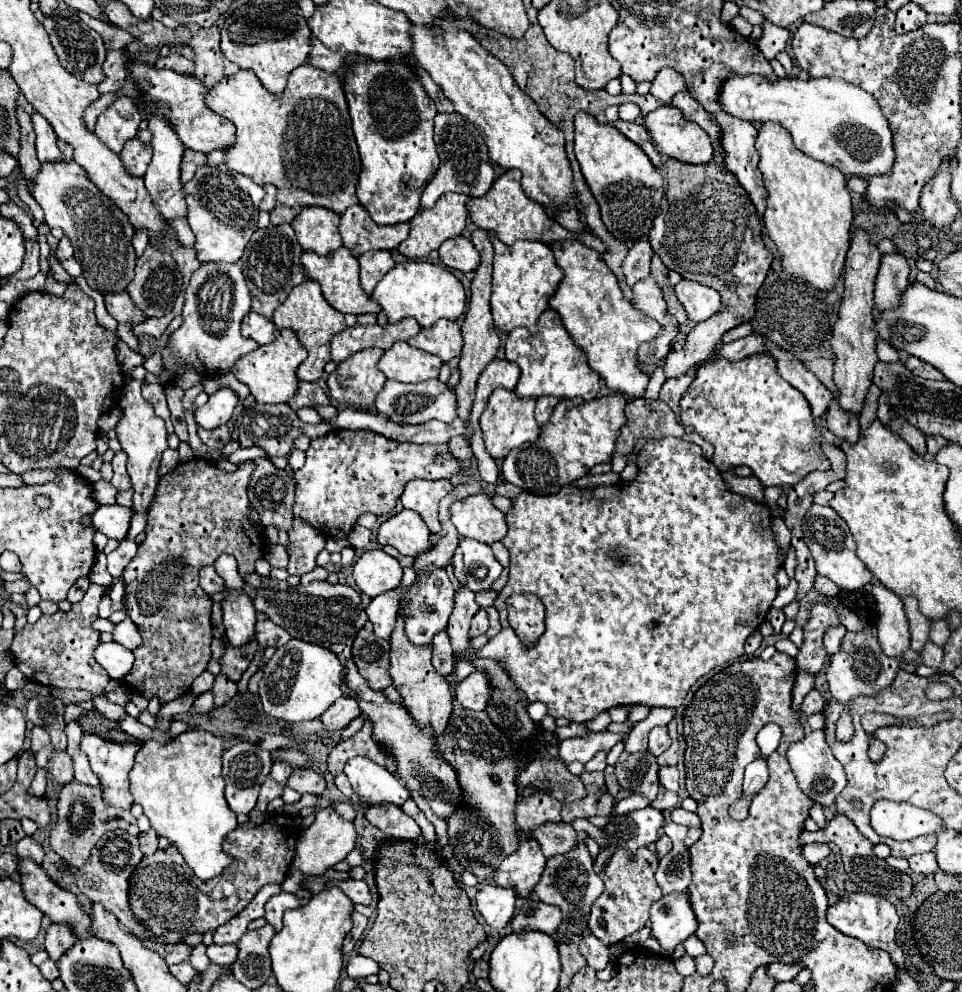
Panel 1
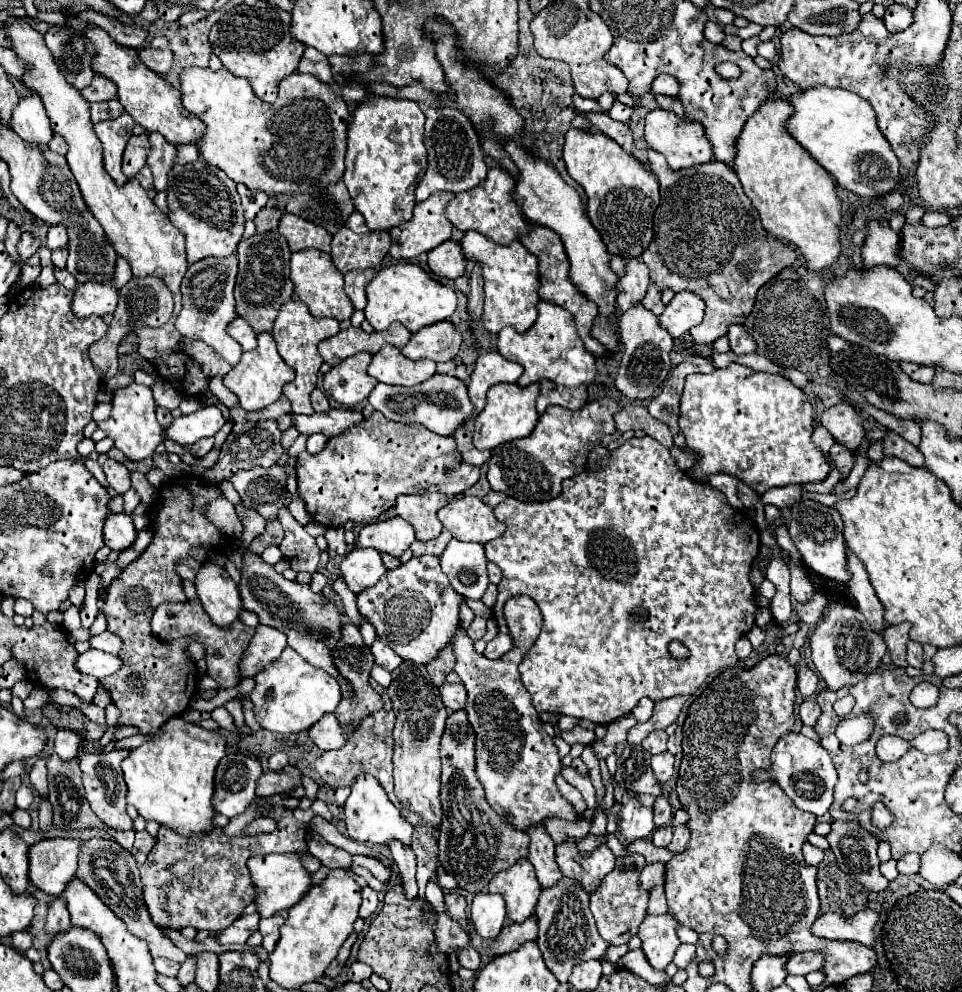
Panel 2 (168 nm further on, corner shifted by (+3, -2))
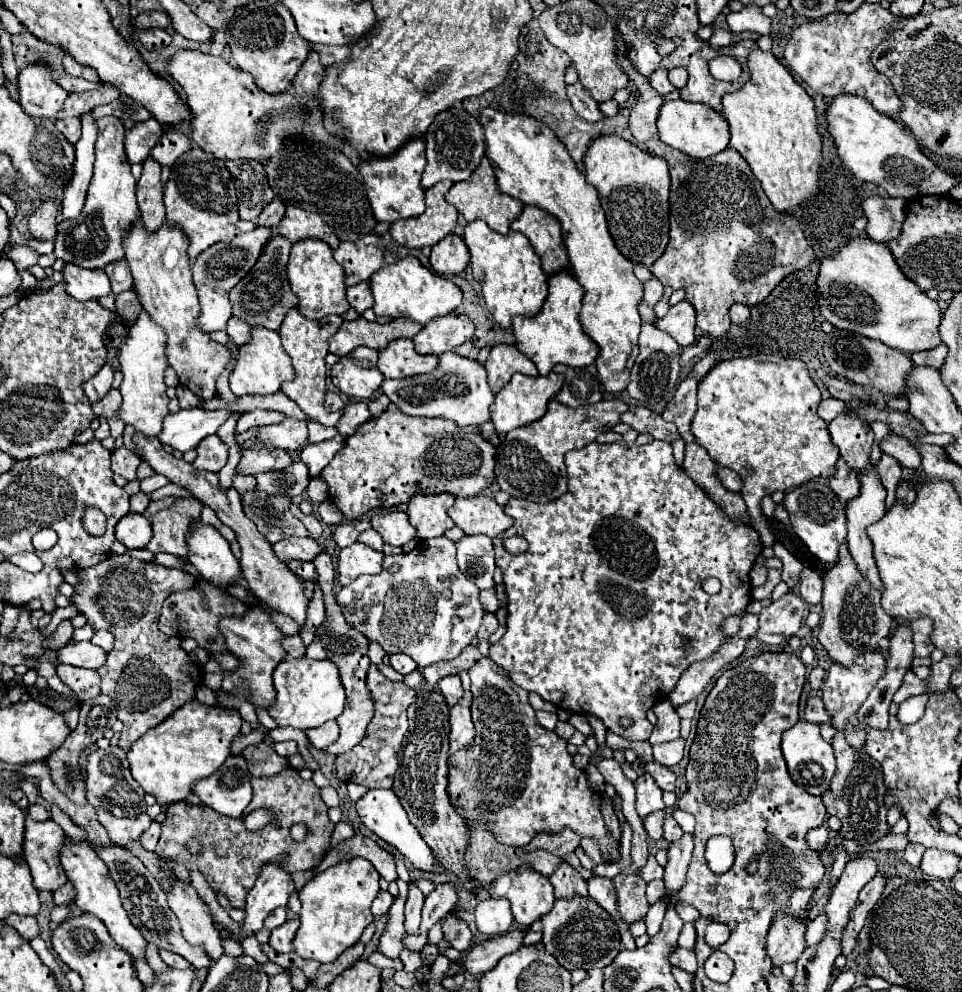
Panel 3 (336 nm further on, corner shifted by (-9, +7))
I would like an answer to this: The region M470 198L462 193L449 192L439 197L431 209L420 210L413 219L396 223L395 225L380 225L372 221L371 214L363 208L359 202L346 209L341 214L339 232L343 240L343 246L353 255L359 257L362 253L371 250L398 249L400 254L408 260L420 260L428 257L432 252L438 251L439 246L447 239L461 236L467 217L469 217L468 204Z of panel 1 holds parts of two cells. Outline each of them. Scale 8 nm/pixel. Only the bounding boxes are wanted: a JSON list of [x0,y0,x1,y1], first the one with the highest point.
[[396,192,470,260],[339,202,409,257]]

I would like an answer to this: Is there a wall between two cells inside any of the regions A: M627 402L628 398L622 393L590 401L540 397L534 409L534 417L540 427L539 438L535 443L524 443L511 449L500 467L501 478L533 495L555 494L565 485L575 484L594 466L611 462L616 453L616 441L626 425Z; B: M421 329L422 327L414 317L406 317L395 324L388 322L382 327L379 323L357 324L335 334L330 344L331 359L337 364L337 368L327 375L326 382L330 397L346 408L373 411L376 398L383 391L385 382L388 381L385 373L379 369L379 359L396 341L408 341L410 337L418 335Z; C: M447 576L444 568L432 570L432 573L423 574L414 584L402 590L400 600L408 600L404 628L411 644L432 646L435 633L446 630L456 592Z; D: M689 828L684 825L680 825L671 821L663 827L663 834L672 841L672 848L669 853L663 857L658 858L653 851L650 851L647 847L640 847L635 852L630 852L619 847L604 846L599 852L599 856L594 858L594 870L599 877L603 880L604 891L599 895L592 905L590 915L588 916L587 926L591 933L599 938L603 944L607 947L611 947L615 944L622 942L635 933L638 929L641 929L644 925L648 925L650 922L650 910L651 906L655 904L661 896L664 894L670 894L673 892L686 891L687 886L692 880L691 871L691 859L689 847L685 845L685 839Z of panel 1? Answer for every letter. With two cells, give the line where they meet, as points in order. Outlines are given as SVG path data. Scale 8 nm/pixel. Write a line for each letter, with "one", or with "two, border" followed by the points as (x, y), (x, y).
A: two, border (559, 400), (546, 423), (540, 428)
B: two, border (384, 351), (377, 347), (364, 348), (337, 364)
C: one
D: two, border (660, 858), (655, 869), (654, 879), (664, 893)

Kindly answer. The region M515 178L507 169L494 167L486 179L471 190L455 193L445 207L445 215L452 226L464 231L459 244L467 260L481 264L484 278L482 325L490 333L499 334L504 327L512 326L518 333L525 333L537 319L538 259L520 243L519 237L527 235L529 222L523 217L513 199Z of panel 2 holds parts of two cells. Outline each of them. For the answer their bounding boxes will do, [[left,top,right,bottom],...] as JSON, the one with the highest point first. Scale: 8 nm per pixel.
[[445,168,530,245],[459,231,540,334]]

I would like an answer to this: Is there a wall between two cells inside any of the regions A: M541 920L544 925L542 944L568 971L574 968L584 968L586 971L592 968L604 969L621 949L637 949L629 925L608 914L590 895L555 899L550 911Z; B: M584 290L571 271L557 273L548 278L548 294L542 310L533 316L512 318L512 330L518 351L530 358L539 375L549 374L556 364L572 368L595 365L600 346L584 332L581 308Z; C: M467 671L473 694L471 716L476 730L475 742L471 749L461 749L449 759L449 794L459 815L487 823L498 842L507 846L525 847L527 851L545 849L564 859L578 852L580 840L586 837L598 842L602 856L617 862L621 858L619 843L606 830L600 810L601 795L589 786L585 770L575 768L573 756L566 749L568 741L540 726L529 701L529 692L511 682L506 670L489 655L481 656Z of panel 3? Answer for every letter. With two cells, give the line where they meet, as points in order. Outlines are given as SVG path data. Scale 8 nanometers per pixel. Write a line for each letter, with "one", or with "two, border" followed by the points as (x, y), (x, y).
A: two, border (616, 919), (615, 923), (623, 948)
B: one
C: two, border (582, 837), (566, 826), (556, 832), (541, 830), (530, 840), (526, 847)

